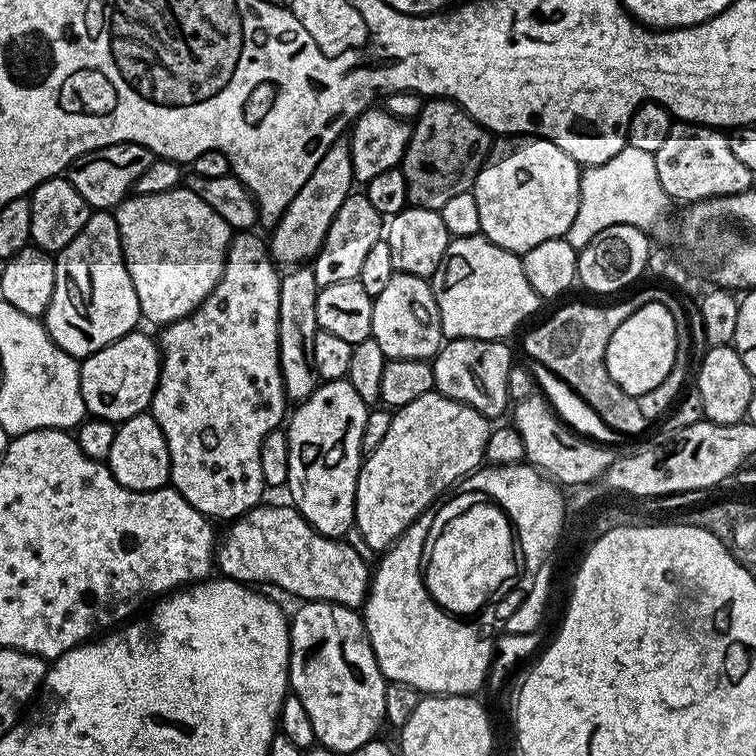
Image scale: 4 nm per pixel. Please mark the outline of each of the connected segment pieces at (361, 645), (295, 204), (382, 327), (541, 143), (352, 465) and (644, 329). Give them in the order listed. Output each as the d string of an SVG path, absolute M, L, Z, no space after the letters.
M310 600L299 605L300 609L296 613L291 613L290 627L290 658L288 659L288 683L291 691L302 702L302 706L306 706L306 714L310 714L310 722L314 726L314 734L316 735L316 744L321 748L329 748L338 754L354 754L366 742L377 739L380 724L385 723L384 715L386 714L386 681L382 670L378 666L378 662L374 658L374 650L368 641L368 633L364 631L364 622L361 613L354 608L347 608L341 604L331 604L330 602L322 602L321 600Z
M337 142L322 154L322 162L314 166L314 174L306 178L306 186L294 194L290 206L275 221L270 239L272 259L280 266L300 266L311 261L319 252L326 238L326 230L330 230L330 222L334 222L334 214L338 214L338 206L346 202L353 191L352 155L347 143Z
M397 272L372 301L371 339L382 346L382 354L389 360L428 360L435 357L445 343L442 322L438 314L432 285L423 276Z
M523 134L493 139L488 156L470 189L474 194L474 202L478 202L480 232L490 242L502 246L502 250L517 254L528 252L547 240L567 237L578 214L581 171L581 165L577 164L574 158L570 158L570 154L566 154L566 150L559 148L553 140Z
M348 379L325 380L317 383L316 388L305 400L295 405L296 413L286 424L288 449L290 450L290 466L288 467L288 483L286 492L292 495L291 507L310 522L314 530L323 536L344 538L353 531L356 523L356 479L362 463L362 434L368 421L369 405L358 398L358 390L354 390Z
M650 302L634 310L634 314L630 314L630 318L626 318L626 322L614 330L610 346L606 346L606 370L626 394L644 398L647 392L648 395L655 393L656 387L668 378L676 361L677 346L674 317L670 315L670 310L666 310L666 306L660 302Z

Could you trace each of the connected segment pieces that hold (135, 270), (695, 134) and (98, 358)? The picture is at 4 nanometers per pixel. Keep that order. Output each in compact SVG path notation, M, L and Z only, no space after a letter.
M188 187L166 190L162 194L129 195L128 199L116 205L114 215L122 238L126 270L130 270L130 282L134 282L134 294L138 294L140 315L145 321L149 320L155 326L173 324L175 320L189 316L209 296L214 286L218 286L224 276L224 263L234 230Z
M673 123L662 147L654 153L658 166L658 182L673 201L695 202L730 194L742 194L753 187L754 174L730 150L727 135L707 124Z
M141 330L127 332L122 338L110 342L102 350L83 357L80 366L80 394L85 413L98 420L123 422L141 415L151 405L152 395L156 393L156 384L160 381L160 346Z

